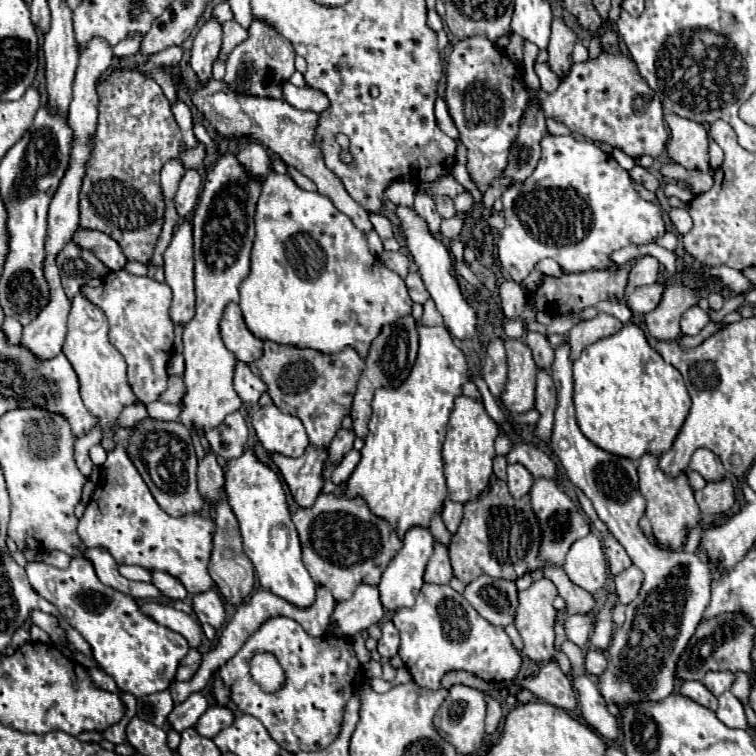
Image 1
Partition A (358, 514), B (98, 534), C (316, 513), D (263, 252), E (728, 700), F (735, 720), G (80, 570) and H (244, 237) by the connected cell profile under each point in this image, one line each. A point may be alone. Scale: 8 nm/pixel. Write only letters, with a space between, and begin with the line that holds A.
A C
B
D
E F
G
H

